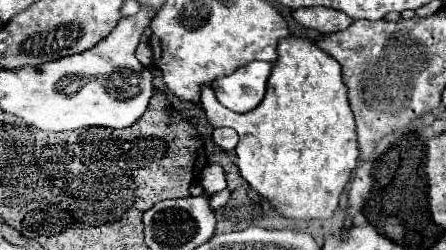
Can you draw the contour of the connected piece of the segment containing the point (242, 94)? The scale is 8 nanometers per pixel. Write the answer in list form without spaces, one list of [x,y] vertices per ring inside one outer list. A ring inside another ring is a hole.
[[[250,62],[238,68],[232,76],[220,78],[214,84],[218,102],[234,112],[254,110],[264,98],[270,72],[272,72],[270,62]]]

